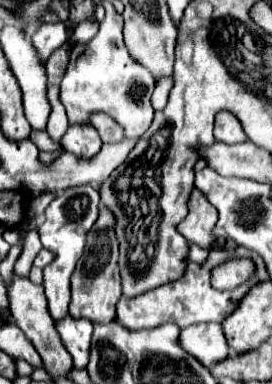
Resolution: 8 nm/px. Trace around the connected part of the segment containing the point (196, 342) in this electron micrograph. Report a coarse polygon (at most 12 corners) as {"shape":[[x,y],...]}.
{"shape":[[194,324],[178,346],[206,368],[228,356],[220,324]]}

